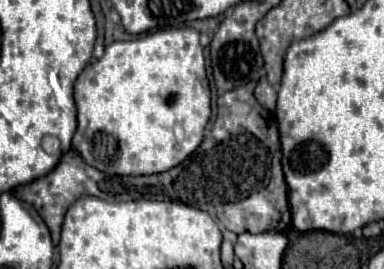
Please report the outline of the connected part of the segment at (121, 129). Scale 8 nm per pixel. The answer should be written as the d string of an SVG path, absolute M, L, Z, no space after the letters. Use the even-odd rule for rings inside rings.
M182 27L182 29L168 29L168 31L154 31L148 33L146 37L140 39L132 39L132 41L114 41L112 45L106 47L104 55L88 65L76 79L74 83L74 99L76 99L76 107L78 107L78 129L76 135L72 139L72 147L78 151L80 147L80 155L82 159L108 173L108 175L154 175L154 173L164 173L168 169L172 169L174 165L180 165L188 155L192 155L198 145L202 143L204 137L204 129L210 121L212 109L210 109L210 83L208 83L208 75L206 75L206 61L204 61L204 51L200 45L200 33L192 27Z

